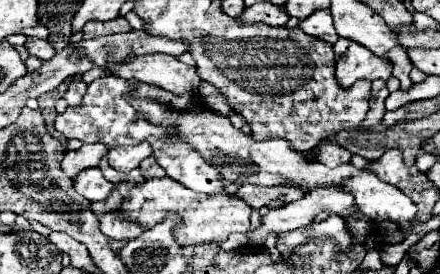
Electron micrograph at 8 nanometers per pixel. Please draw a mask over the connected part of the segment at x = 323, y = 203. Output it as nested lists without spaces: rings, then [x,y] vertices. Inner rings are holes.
[[[331,186],[327,188],[315,188],[315,190],[309,190],[301,200],[295,200],[295,202],[289,202],[285,204],[283,208],[271,208],[265,216],[263,216],[263,226],[257,228],[257,230],[249,230],[247,232],[247,238],[251,244],[255,246],[263,246],[265,238],[269,232],[287,232],[287,230],[297,230],[297,228],[303,228],[303,226],[309,226],[317,214],[321,212],[329,212],[329,214],[337,214],[341,218],[349,218],[349,208],[355,204],[355,198],[349,190],[343,190],[343,186]]]

